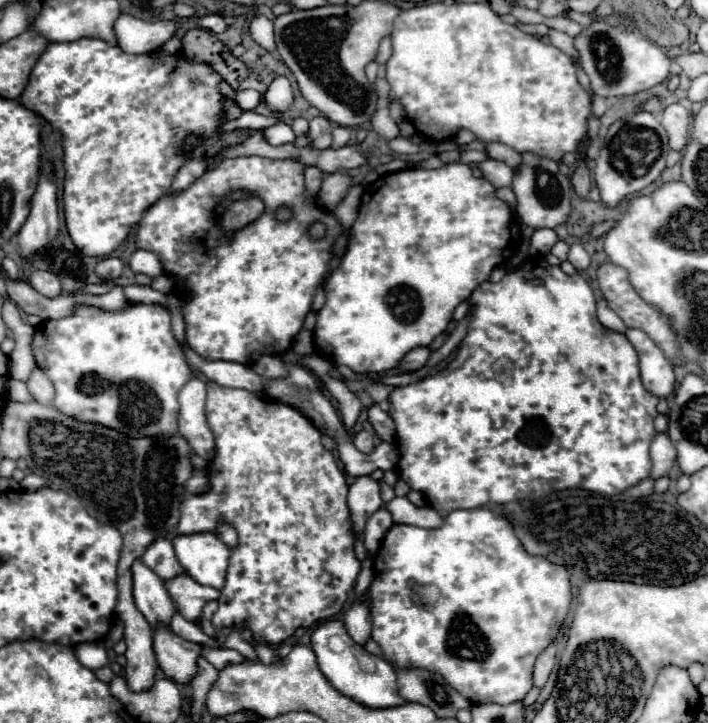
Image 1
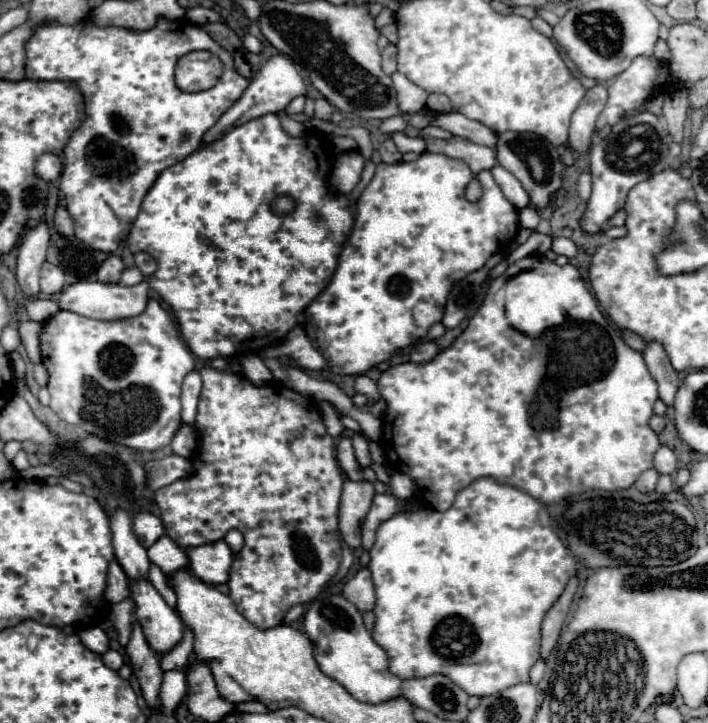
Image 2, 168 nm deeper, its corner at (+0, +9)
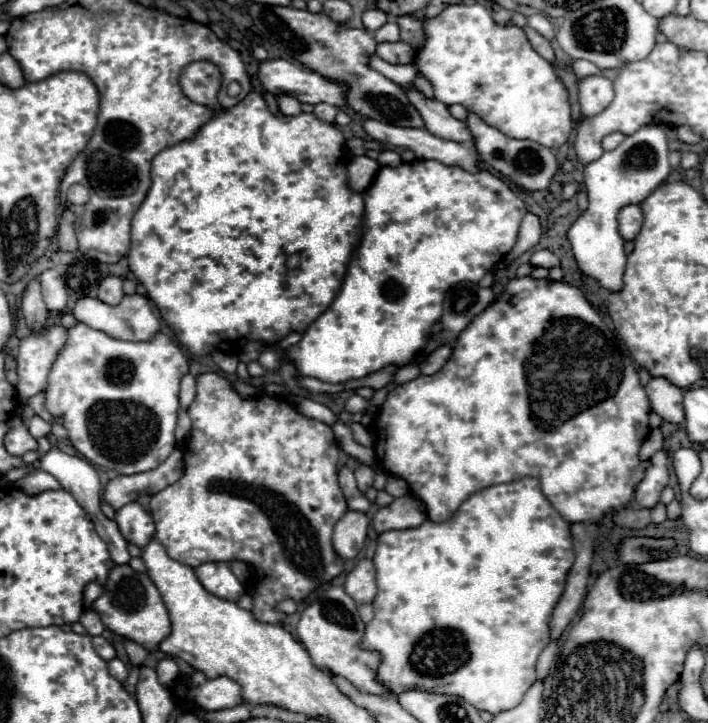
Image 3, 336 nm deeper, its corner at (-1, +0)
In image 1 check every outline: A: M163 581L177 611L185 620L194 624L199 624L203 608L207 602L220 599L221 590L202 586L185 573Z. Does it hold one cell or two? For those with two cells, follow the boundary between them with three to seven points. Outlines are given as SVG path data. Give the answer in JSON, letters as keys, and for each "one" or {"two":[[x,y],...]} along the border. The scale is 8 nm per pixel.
{"A":"one"}

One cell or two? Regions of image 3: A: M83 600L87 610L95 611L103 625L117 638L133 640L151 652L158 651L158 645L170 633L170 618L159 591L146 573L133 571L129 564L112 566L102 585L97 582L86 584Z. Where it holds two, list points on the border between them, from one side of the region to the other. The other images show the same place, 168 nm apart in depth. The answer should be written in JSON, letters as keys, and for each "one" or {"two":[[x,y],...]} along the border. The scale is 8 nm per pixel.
{"A":{"two":[[102,585],[102,591],[87,606]]}}

